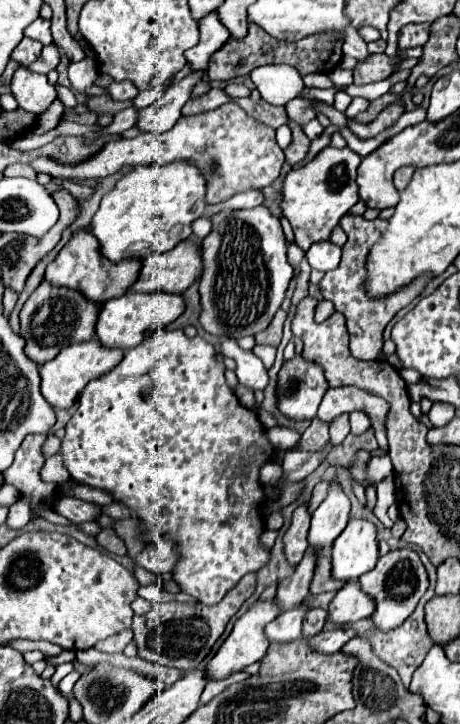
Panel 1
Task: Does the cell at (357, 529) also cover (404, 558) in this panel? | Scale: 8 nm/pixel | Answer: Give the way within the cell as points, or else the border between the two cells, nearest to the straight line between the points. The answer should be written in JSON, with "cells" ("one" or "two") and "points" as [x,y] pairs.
{"cells":"two","points":[[359,581],[360,576],[367,574],[368,572],[370,572],[370,570],[373,570],[376,567],[379,558]]}

